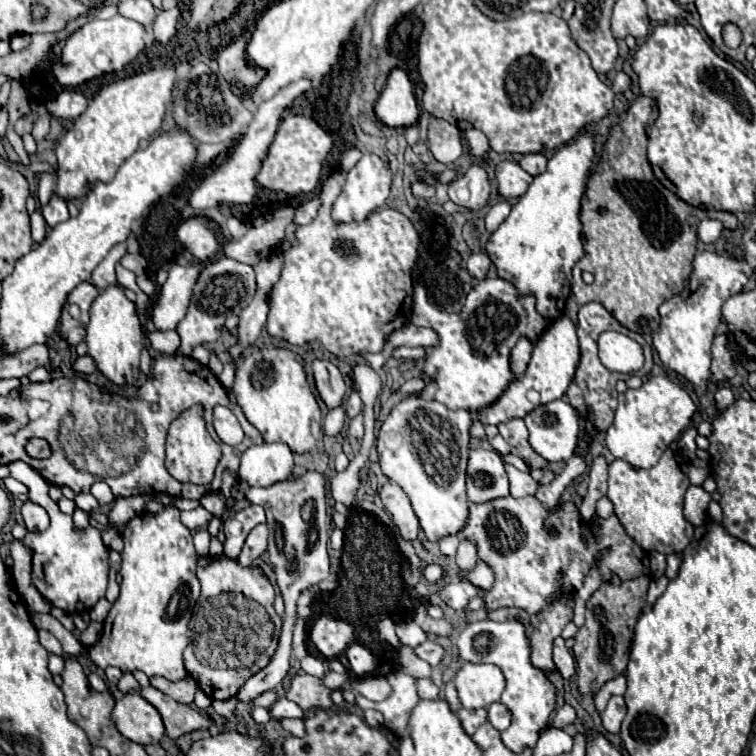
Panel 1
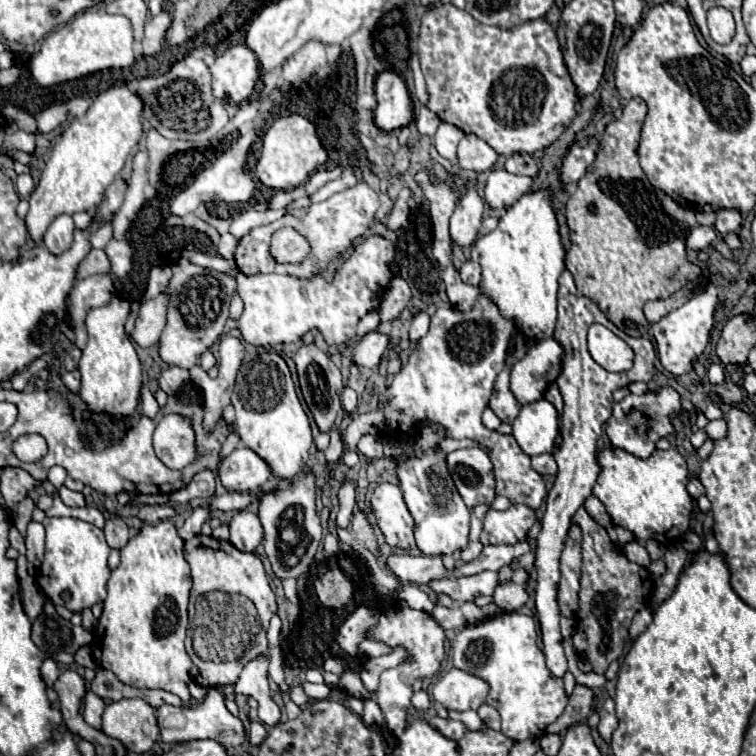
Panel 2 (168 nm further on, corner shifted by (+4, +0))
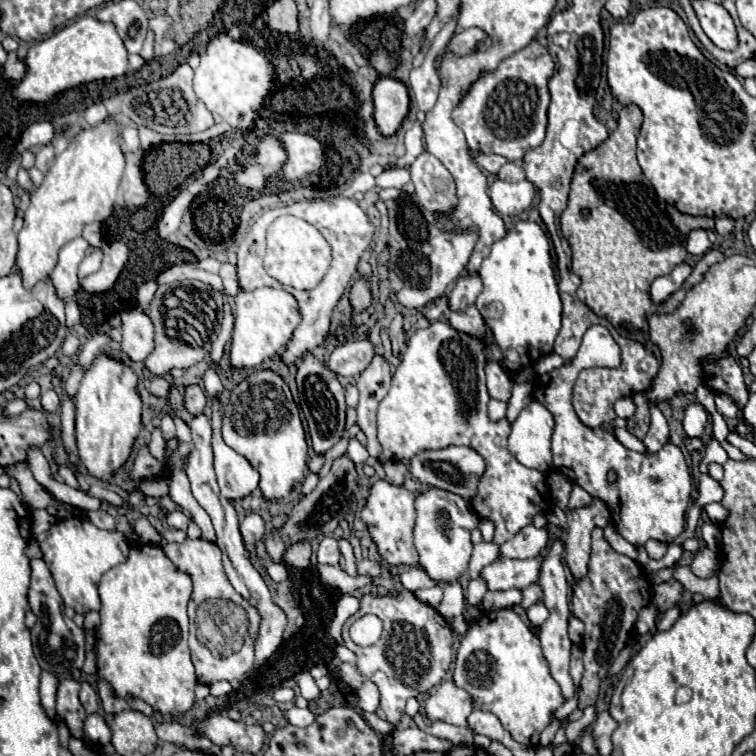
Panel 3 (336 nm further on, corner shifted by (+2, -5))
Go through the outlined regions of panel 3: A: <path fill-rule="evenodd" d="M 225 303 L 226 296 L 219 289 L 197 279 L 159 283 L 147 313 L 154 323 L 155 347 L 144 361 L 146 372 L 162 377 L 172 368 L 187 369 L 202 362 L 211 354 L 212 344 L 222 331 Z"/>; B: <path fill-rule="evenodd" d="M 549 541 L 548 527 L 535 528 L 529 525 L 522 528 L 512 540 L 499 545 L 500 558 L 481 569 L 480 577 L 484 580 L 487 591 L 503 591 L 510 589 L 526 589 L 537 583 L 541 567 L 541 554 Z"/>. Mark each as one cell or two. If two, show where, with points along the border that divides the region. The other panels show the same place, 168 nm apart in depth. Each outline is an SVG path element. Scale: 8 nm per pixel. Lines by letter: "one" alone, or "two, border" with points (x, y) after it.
A: one
B: two, border (540, 555), (523, 559), (500, 558)

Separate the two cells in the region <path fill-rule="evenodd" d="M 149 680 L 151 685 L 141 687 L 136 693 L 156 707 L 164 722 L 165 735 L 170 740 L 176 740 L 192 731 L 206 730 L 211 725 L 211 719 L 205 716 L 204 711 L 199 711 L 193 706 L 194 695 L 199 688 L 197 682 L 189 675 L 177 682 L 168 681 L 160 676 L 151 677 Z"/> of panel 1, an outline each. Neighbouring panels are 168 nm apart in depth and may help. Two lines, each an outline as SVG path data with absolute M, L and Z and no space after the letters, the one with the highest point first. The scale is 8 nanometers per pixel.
M189 675L187 678L177 682L168 681L168 679L160 676L151 677L149 680L153 687L160 689L162 693L166 693L172 699L178 701L178 703L193 706L194 695L199 688L197 682L193 678L190 678Z
M152 684L141 687L136 693L156 707L164 722L165 735L170 740L176 740L192 731L206 730L212 723L211 719L205 716L204 711L178 703Z

